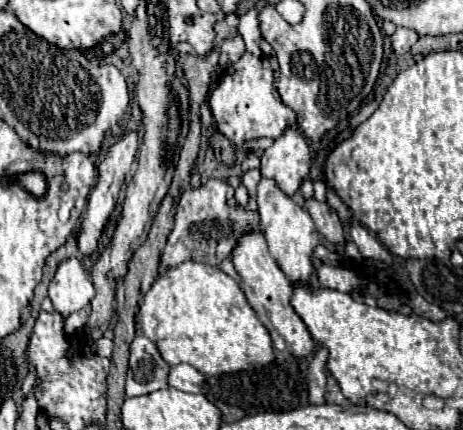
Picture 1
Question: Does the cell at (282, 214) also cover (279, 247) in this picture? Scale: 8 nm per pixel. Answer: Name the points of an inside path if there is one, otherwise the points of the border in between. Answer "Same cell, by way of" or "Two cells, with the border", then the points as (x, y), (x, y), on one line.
Same cell, by way of (276, 231)

